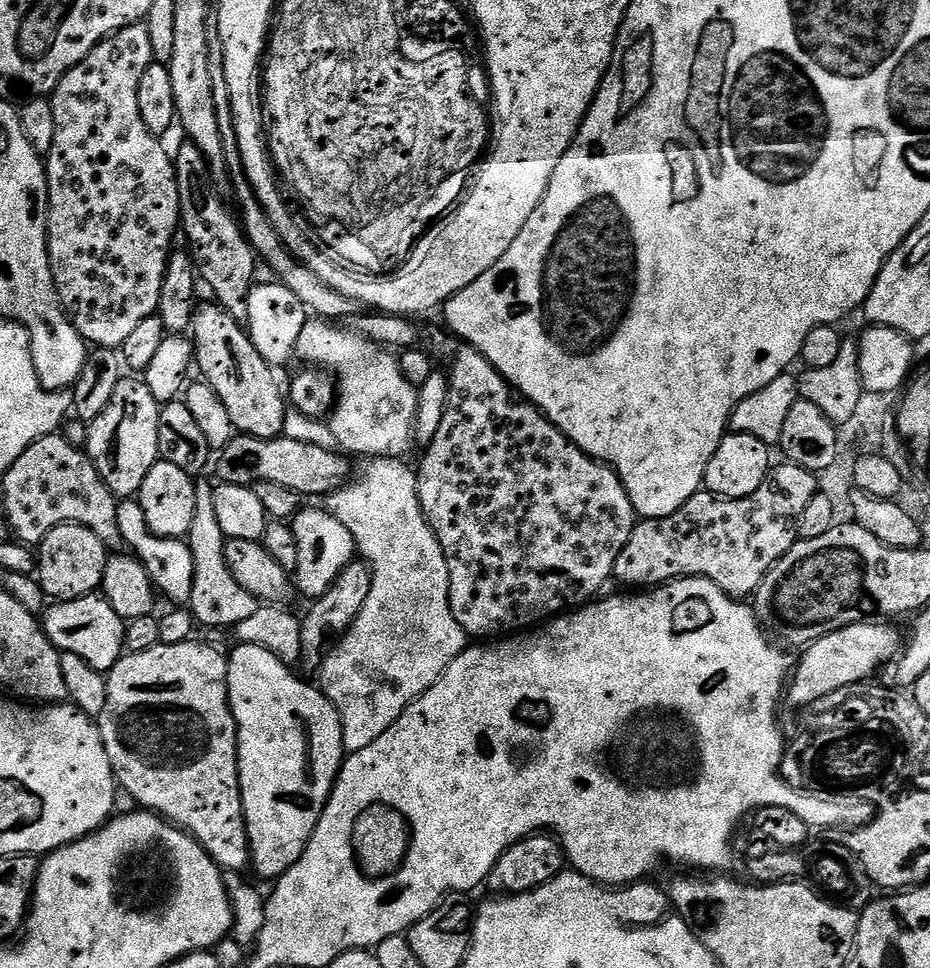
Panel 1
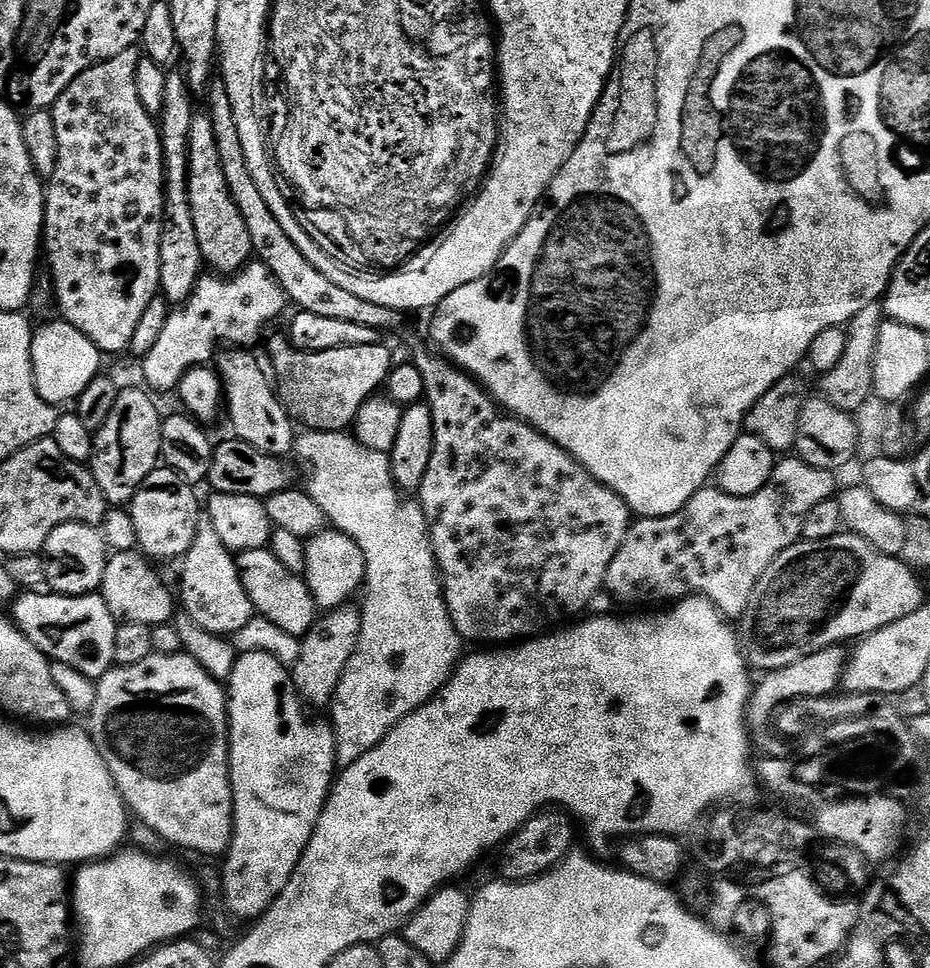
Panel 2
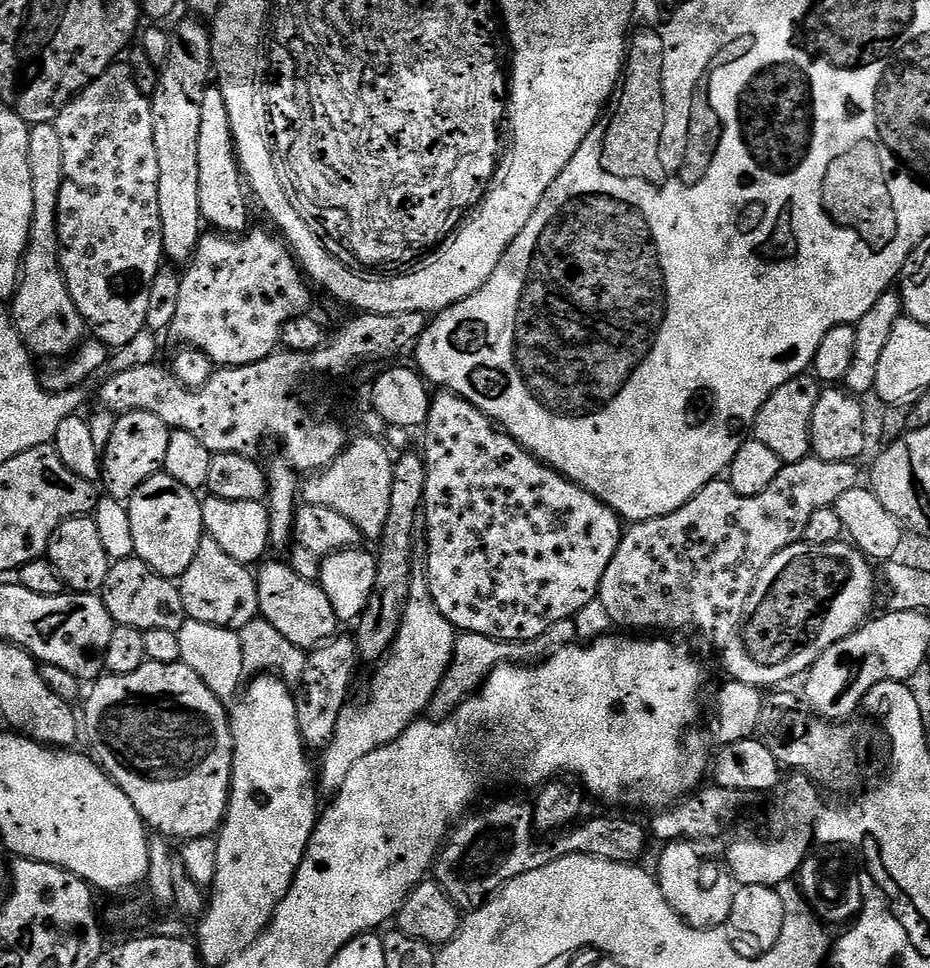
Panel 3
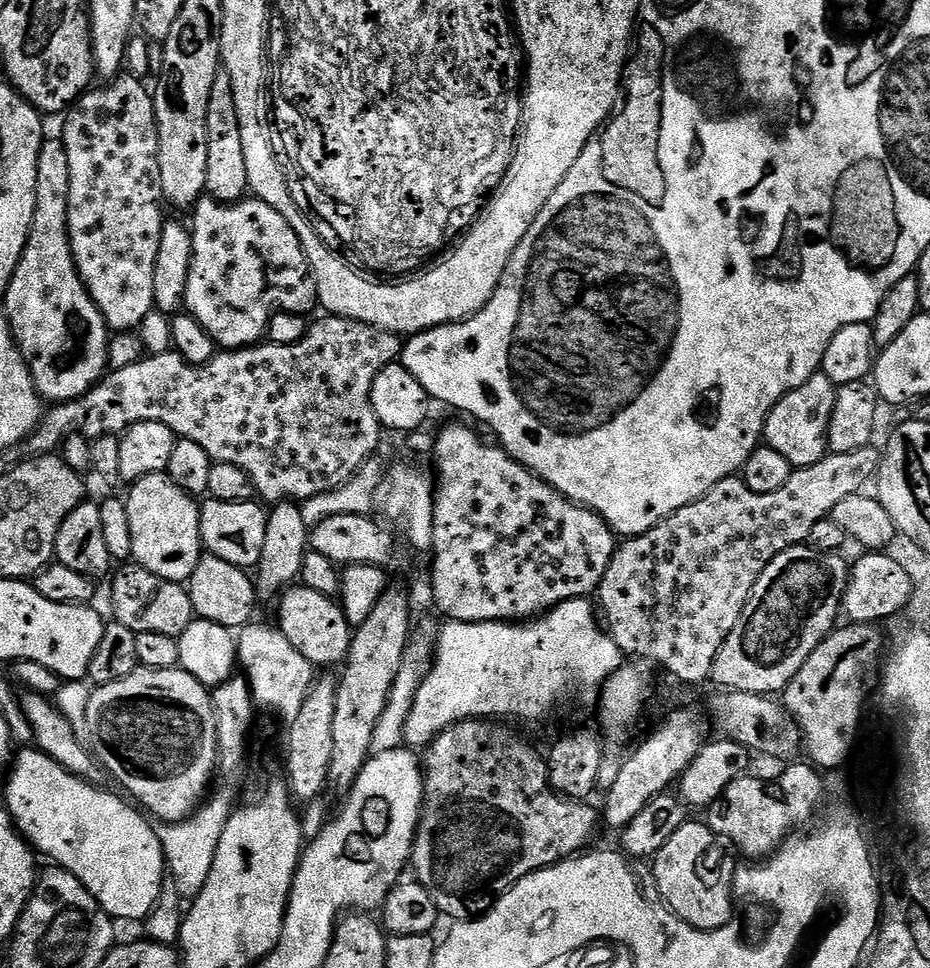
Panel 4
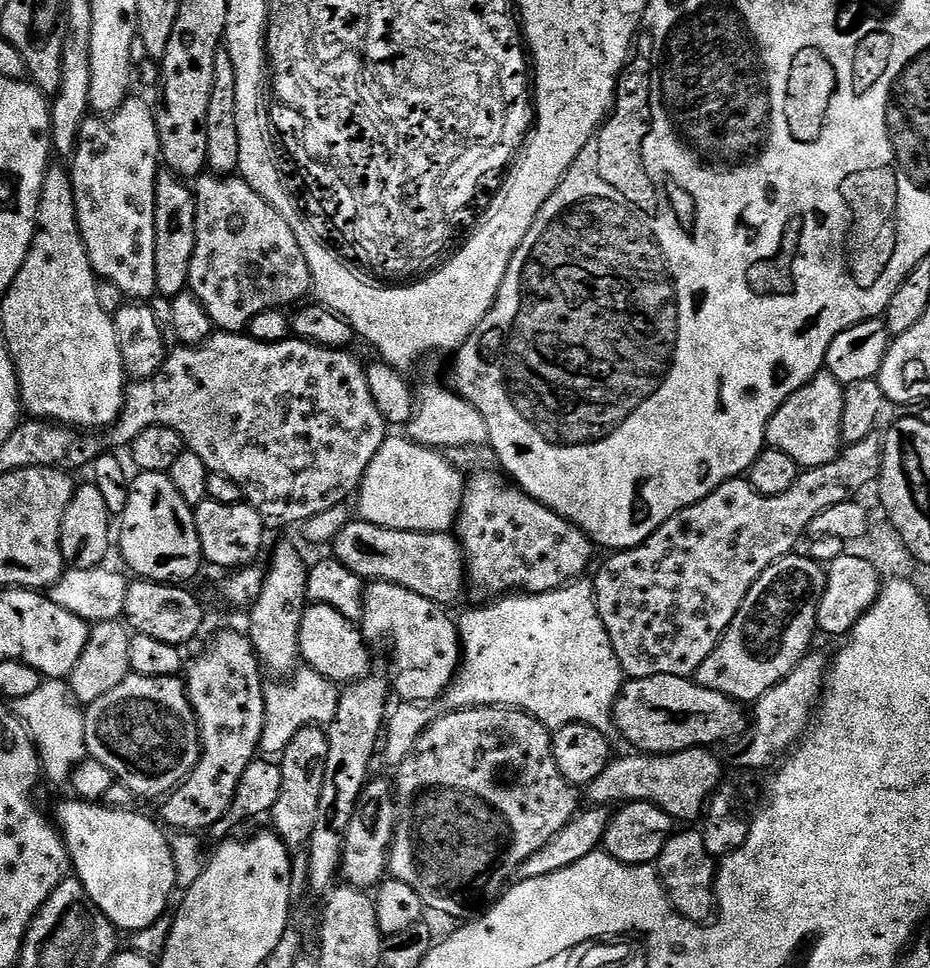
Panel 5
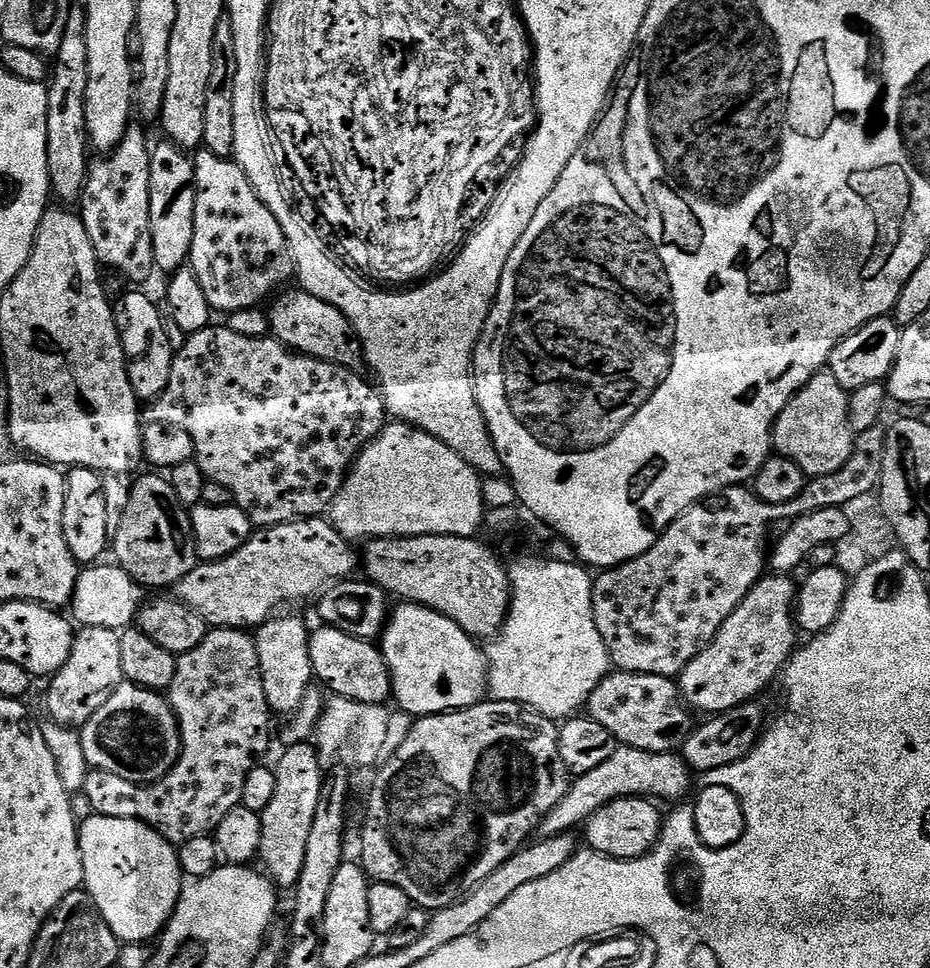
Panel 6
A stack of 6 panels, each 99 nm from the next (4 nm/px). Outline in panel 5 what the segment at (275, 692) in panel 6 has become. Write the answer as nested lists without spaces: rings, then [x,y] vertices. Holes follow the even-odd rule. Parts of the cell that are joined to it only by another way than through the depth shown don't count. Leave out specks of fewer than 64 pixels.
[[[280,544],[272,552],[272,561],[266,564],[262,590],[253,602],[248,616],[246,635],[252,639],[256,654],[265,669],[273,672],[273,677],[288,678],[296,672],[301,663],[300,654],[300,627],[304,610],[308,607],[308,581],[309,565],[304,564],[300,552],[292,544]]]

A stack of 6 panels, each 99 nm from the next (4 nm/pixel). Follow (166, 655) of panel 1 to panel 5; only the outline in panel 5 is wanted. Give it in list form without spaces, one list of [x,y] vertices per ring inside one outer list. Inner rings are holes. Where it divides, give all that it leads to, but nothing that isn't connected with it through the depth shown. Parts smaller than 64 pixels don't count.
[[[127,676],[122,686],[110,690],[106,698],[98,698],[98,702],[87,705],[84,718],[89,757],[102,762],[105,773],[112,775],[113,772],[136,796],[167,797],[200,760],[200,723],[196,720],[192,703],[188,701],[188,689],[183,679]]]

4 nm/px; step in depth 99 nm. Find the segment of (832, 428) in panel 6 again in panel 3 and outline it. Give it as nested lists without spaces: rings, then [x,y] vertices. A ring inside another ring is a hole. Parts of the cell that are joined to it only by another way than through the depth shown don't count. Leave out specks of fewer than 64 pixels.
[[[805,374],[790,378],[790,382],[778,386],[778,390],[774,390],[774,394],[762,402],[762,410],[758,410],[756,419],[754,439],[764,443],[769,450],[774,450],[781,465],[809,459],[812,451],[810,420],[814,418],[814,406],[818,406],[821,391],[822,385],[815,375]]]

